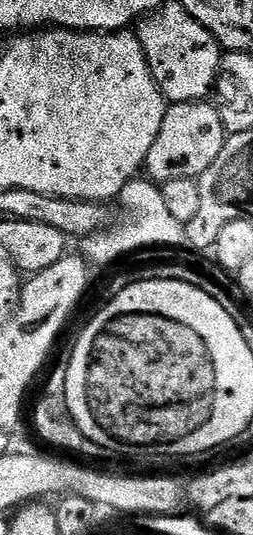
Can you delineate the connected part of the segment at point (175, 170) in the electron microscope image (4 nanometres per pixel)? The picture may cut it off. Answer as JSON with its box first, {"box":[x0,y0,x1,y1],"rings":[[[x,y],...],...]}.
{"box":[144,101,226,185],"rings":[[[208,101],[174,103],[165,110],[162,129],[158,129],[158,137],[154,137],[154,145],[150,145],[150,153],[144,162],[149,180],[160,185],[166,181],[178,181],[178,177],[199,180],[200,175],[206,173],[214,161],[218,161],[218,153],[222,153],[224,148],[226,132],[220,111],[210,104]]]}

